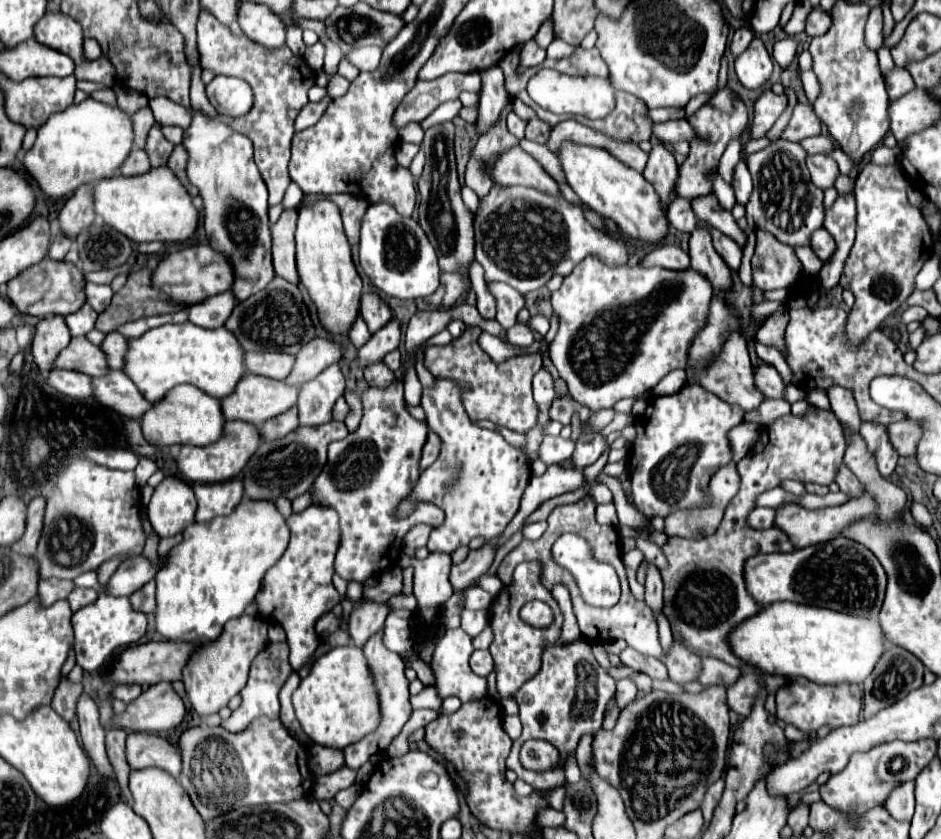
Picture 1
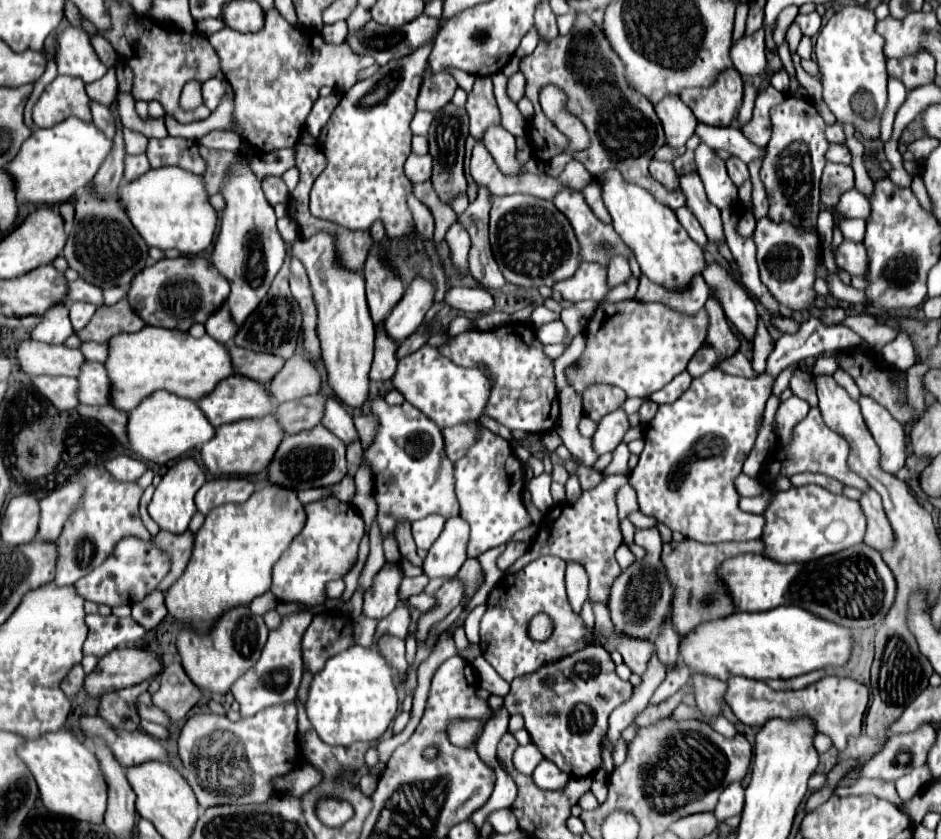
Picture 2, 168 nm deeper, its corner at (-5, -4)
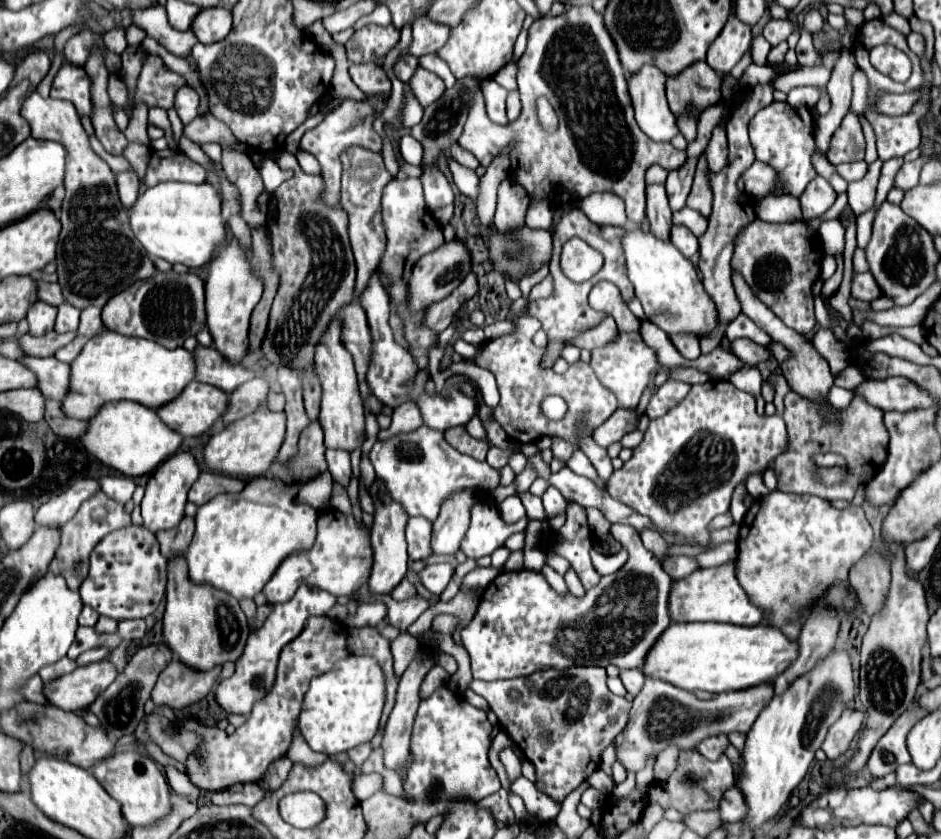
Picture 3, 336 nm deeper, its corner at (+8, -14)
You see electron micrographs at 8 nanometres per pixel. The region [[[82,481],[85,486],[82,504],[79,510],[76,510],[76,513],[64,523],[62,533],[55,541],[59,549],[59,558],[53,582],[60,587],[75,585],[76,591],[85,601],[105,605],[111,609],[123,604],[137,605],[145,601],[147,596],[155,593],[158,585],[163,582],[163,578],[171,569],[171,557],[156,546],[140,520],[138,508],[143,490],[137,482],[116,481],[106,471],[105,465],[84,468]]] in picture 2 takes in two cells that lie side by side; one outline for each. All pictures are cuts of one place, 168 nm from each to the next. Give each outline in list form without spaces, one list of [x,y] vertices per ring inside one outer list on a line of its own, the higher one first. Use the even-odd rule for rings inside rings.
[[[105,465],[84,468],[82,481],[85,486],[82,504],[64,523],[62,533],[55,541],[59,549],[59,558],[53,582],[60,587],[75,585],[84,575],[91,574],[93,569],[112,554],[113,547],[125,535],[135,535],[141,539],[152,538],[140,520],[138,508],[143,490],[137,482],[116,481],[106,471]]]
[[[125,535],[113,547],[112,554],[100,566],[84,575],[75,583],[76,591],[85,601],[105,605],[111,609],[123,604],[131,606],[145,601],[147,596],[155,593],[163,578],[171,569],[171,557],[167,552],[156,546],[154,540],[136,538],[135,535]]]

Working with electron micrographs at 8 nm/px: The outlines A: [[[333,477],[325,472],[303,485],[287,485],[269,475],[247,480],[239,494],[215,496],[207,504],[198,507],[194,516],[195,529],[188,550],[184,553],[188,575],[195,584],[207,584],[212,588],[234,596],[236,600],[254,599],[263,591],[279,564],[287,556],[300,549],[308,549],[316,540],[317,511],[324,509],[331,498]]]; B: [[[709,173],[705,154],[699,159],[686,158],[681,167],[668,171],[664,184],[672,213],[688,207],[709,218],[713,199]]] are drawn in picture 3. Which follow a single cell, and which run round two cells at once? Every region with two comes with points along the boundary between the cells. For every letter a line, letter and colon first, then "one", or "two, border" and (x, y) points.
A: two, border (299, 486), (296, 499), (299, 502), (310, 505), (316, 511)
B: two, border (698, 159), (691, 187), (686, 197), (686, 206)

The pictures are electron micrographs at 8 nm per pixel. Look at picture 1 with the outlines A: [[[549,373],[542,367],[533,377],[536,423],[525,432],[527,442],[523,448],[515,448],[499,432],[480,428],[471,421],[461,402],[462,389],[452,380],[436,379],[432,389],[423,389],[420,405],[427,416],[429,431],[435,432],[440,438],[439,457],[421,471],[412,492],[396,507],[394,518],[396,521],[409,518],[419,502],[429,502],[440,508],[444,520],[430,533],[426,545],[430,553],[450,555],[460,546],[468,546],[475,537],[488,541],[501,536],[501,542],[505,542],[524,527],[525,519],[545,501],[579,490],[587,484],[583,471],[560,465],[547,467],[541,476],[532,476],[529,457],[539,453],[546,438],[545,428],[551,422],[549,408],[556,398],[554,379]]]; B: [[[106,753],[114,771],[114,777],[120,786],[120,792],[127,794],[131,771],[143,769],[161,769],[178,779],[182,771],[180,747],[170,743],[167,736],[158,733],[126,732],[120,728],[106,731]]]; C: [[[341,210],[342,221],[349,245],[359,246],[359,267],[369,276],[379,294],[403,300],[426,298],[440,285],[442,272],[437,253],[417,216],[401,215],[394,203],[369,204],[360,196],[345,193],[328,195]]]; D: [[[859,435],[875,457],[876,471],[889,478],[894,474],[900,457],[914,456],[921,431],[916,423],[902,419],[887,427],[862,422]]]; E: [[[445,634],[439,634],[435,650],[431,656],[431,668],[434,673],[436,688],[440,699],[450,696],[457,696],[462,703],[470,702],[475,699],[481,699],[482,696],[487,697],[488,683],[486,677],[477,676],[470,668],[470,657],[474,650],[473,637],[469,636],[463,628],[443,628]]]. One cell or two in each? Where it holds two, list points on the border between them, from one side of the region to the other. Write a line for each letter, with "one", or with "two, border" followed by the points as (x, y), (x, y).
A: two, border (532, 476), (522, 493), (517, 512), (505, 527), (501, 536)
B: two, border (128, 733), (125, 739), (125, 755), (126, 761), (132, 769)
C: two, border (369, 204), (363, 210), (359, 219), (359, 237), (356, 240), (357, 242)
D: two, border (886, 427), (887, 440), (899, 457)
E: one

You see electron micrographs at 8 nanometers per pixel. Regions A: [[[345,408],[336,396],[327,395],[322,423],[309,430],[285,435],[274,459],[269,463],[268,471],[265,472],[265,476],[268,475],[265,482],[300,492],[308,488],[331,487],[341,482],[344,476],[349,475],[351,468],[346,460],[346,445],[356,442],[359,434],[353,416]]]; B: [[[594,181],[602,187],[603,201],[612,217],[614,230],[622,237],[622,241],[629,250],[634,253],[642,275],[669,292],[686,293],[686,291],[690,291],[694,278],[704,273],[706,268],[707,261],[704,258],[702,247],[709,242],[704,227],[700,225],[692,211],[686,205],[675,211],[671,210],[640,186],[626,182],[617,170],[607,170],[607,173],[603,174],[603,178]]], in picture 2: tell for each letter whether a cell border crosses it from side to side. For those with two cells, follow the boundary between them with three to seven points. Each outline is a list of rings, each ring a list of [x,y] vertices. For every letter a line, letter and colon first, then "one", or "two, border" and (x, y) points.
A: two, border (320, 423), (327, 427), (345, 445)
B: two, border (675, 211), (677, 221), (697, 244), (703, 246)

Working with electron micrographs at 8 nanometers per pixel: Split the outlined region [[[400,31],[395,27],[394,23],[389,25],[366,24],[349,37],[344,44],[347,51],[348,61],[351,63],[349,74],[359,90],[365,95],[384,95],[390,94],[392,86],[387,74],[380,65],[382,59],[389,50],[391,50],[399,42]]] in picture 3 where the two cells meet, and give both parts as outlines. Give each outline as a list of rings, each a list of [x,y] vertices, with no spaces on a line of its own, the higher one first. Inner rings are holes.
[[[394,23],[366,24],[349,37],[344,44],[350,63],[380,62],[399,42],[400,31]]]
[[[380,62],[351,63],[349,74],[365,95],[390,94],[392,86]]]

